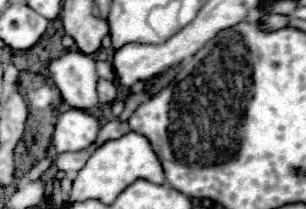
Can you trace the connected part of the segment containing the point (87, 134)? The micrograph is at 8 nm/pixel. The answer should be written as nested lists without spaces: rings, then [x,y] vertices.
[[[68,109],[58,117],[52,143],[58,153],[82,151],[96,141],[98,131],[100,121],[94,115],[82,109]]]

